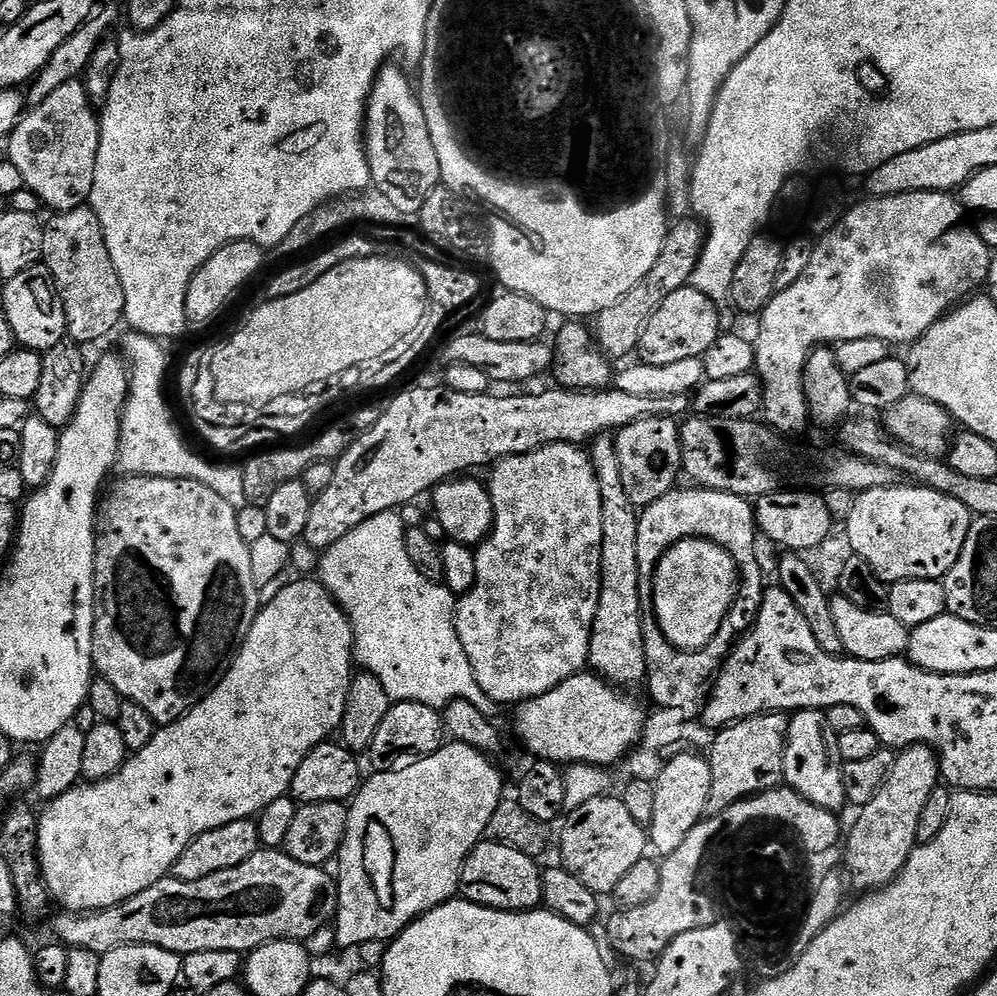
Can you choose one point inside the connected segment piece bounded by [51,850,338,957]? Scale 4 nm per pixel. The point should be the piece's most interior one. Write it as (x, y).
(270, 897)

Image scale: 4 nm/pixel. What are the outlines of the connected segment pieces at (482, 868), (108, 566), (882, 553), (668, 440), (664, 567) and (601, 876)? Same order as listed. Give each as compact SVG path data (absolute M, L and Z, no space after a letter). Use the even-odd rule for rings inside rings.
M485 839L466 858L460 875L460 892L463 899L484 908L497 908L499 912L531 912L539 909L544 899L542 868L536 864L539 863L522 850Z
M125 475L98 504L96 521L96 587L98 589L98 611L94 626L94 650L92 662L99 679L110 682L114 690L123 700L134 702L150 714L157 726L173 724L181 720L191 708L209 692L213 692L222 682L222 678L230 670L234 658L242 650L242 642L246 642L246 634L250 634L250 626L254 626L254 618L262 607L262 590L254 584L251 550L248 543L238 534L238 518L236 508L222 498L222 494L214 494L210 486L193 480L175 480L161 476Z
M927 486L916 488L879 488L857 495L854 514L846 522L846 533L850 538L855 555L861 556L883 580L939 580L947 576L948 571L958 562L966 546L966 538L972 529L973 512L952 496L940 493Z
M651 416L638 422L630 422L630 426L619 429L615 433L618 467L622 470L622 486L626 486L626 496L638 510L643 510L658 498L670 494L677 487L684 471L684 447L680 441L681 425L671 416Z
M700 537L676 543L656 567L653 612L667 640L684 651L700 651L716 637L739 595L739 572L733 556L712 540Z
M605 794L594 797L584 805L567 813L568 821L560 832L560 856L563 867L582 886L597 896L607 897L650 848L650 836L645 825L634 822L619 795Z

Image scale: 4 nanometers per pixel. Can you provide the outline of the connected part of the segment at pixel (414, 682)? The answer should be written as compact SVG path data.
M399 511L383 512L362 522L362 526L354 526L354 530L350 530L342 542L334 542L334 546L321 552L314 546L297 542L291 545L291 571L312 574L320 564L318 582L339 602L340 609L352 623L355 663L378 678L392 702L418 702L422 706L443 710L455 700L465 700L470 702L470 706L478 706L482 714L495 717L498 706L488 697L486 690L478 686L470 658L466 658L466 650L462 650L462 642L458 638L457 597L443 584L435 584L418 574L414 562L410 562L410 554L406 554L405 531L404 518Z

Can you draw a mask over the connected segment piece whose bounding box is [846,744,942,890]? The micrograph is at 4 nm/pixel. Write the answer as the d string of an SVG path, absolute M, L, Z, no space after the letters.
M914 744L911 748L903 749L897 755L894 770L890 770L882 790L878 790L875 798L859 809L860 817L857 818L856 825L849 832L847 829L846 832L849 872L847 875L850 877L853 889L879 890L885 888L892 879L899 876L906 866L910 854L918 846L918 822L922 818L922 809L925 808L926 802L930 802L930 794L934 794L934 790L941 787L941 784L940 757L937 756L935 748L930 748L927 744Z

